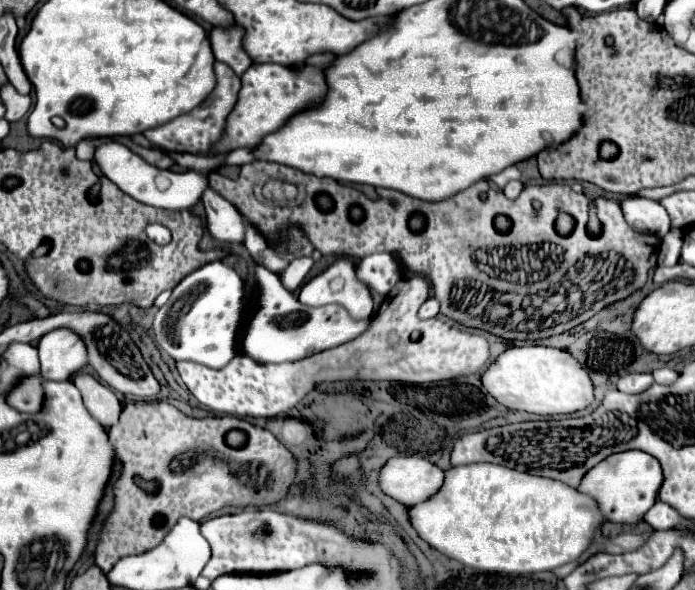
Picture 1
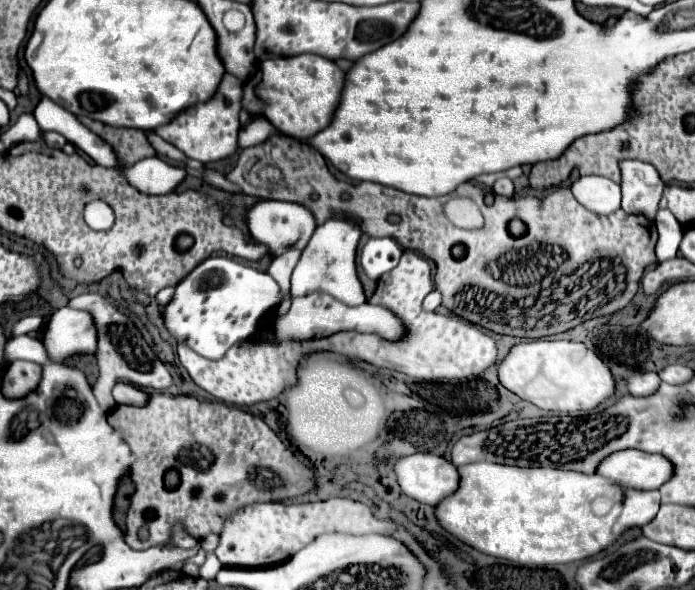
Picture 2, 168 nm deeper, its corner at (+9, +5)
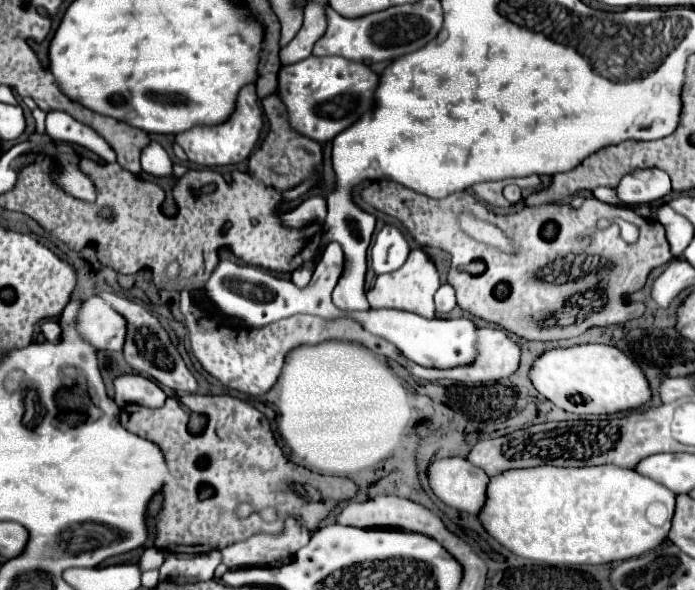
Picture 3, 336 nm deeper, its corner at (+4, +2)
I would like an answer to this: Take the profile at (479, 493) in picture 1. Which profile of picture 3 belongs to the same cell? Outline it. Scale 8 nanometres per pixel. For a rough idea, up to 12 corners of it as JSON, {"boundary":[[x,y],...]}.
{"boundary":[[617,465],[491,477],[483,527],[547,565],[661,545],[665,485]]}

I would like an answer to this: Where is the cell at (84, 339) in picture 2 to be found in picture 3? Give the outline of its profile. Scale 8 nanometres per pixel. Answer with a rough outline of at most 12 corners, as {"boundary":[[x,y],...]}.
{"boundary":[[91,297],[77,331],[97,349],[121,351],[125,317]]}

